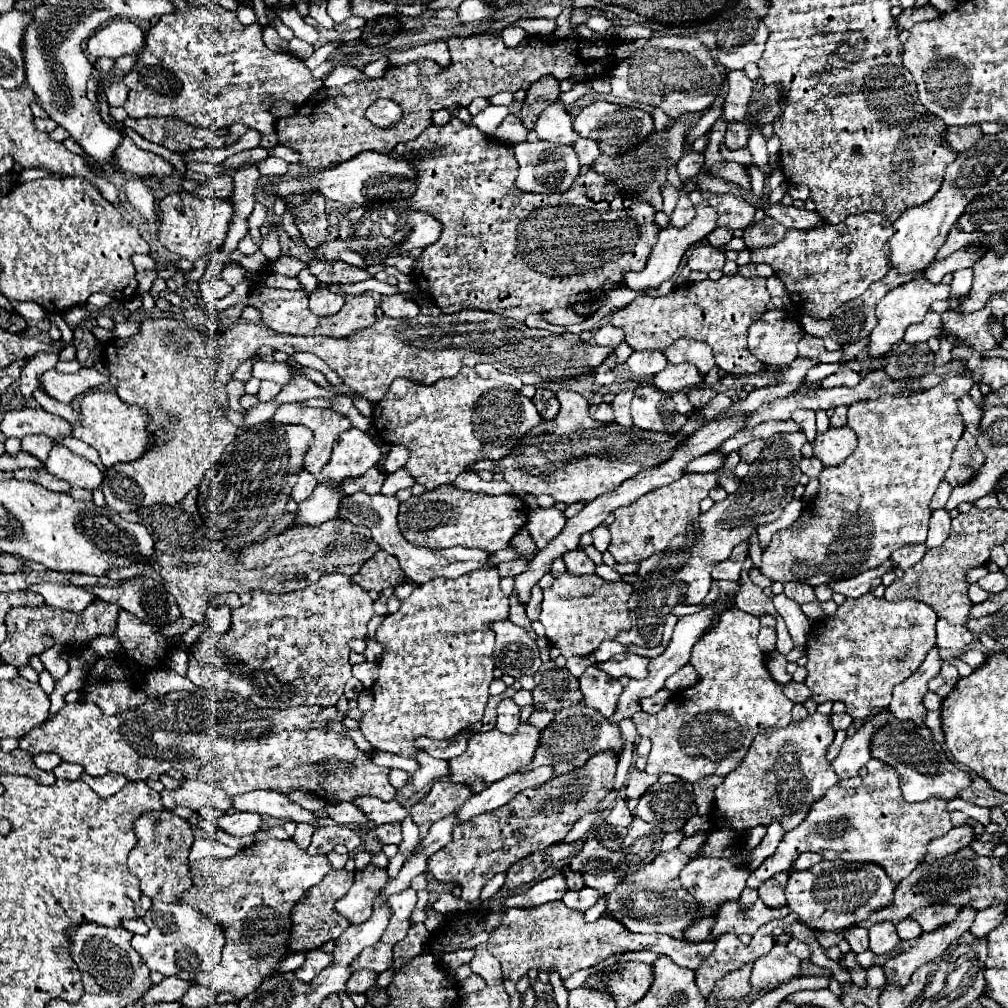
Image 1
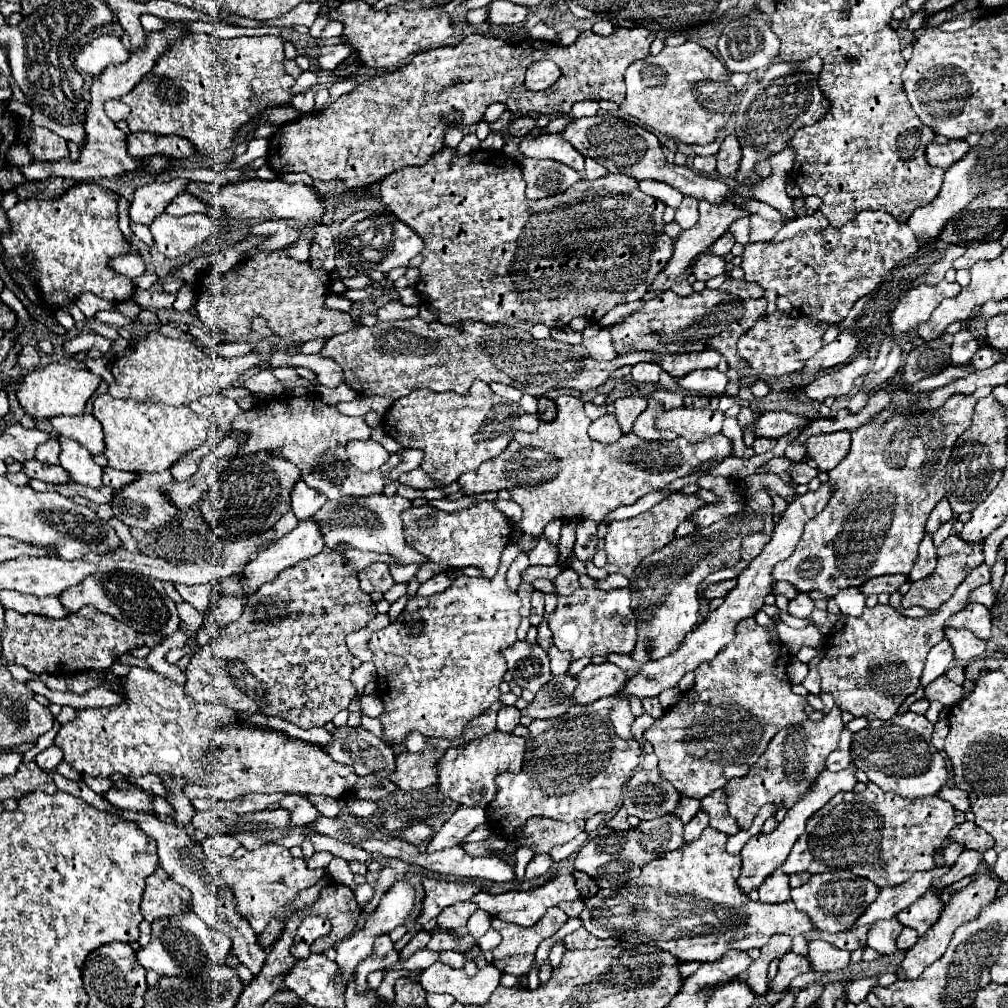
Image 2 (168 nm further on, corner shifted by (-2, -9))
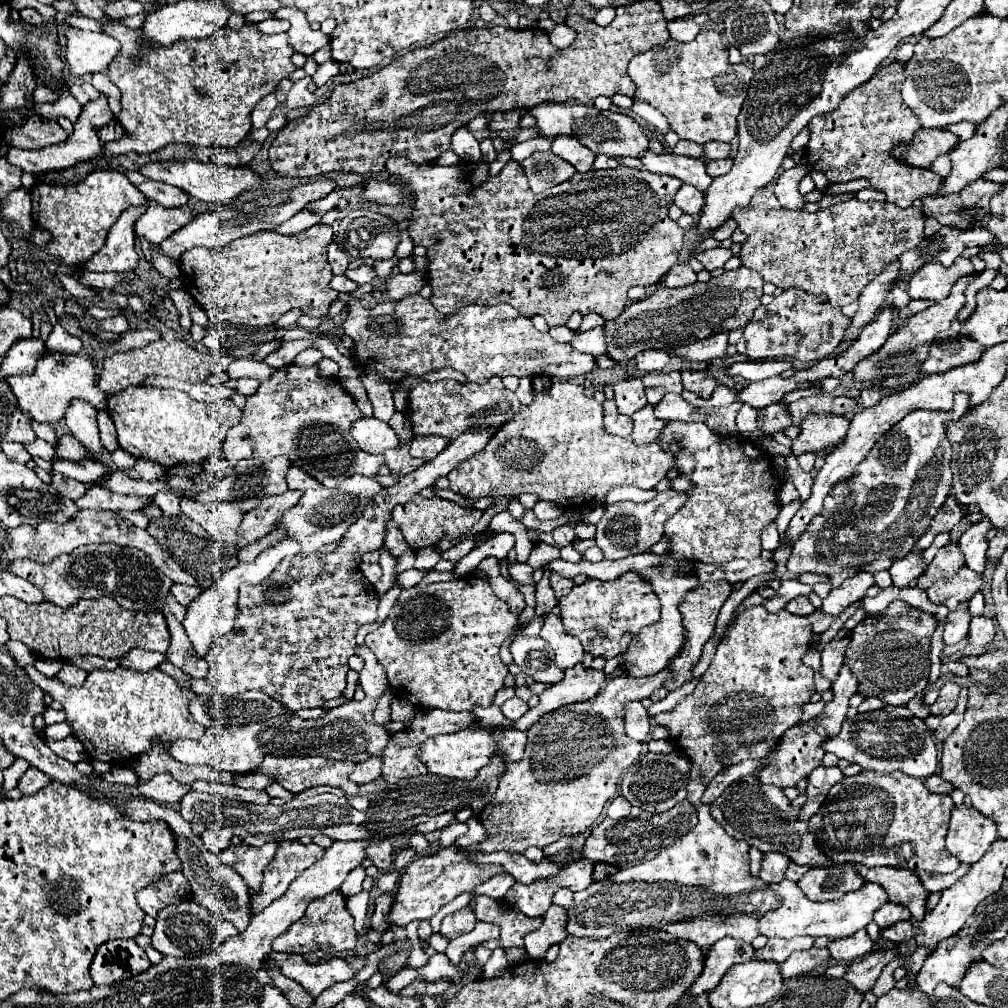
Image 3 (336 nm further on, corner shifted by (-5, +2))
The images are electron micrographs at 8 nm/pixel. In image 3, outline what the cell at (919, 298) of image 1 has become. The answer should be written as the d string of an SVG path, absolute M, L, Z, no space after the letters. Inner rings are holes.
M959 257L951 267L943 267L939 261L925 263L909 283L911 299L931 299L939 303L951 291L959 277L971 275L973 265L967 257Z

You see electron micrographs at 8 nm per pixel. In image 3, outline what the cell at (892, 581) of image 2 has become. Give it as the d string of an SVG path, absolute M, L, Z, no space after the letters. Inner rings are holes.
M857 573L849 581L843 581L839 587L833 587L831 593L823 599L823 605L819 611L825 615L839 615L851 603L863 599L867 587L871 587L873 583L875 581L871 573Z

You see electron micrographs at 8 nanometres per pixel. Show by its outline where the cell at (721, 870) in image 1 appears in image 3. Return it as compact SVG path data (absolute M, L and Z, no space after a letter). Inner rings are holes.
M817 767L809 773L809 787L807 787L807 803L805 807L801 807L799 819L801 821L809 821L817 809L821 807L821 803L825 801L829 789L839 783L843 779L843 773L839 767Z

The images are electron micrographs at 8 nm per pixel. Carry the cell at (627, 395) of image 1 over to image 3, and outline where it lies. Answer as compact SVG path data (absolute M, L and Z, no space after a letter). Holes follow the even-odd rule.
M641 379L621 381L621 383L613 385L613 391L615 391L617 407L619 407L619 411L623 415L633 415L635 411L639 411L641 407L645 407L645 403L647 403Z

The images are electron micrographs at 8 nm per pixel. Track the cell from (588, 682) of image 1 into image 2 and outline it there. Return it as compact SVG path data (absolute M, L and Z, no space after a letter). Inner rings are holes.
M616 700L616 706L610 708L610 720L612 720L614 730L618 732L620 738L624 738L624 740L630 740L632 738L630 724L634 722L634 716L630 712L628 700Z

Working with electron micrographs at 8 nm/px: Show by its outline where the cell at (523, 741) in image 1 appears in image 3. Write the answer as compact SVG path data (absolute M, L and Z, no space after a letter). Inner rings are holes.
M467 727L457 733L445 733L441 737L429 737L425 745L419 749L419 761L425 763L429 773L453 777L453 779L473 779L477 771L491 761L493 755L501 755L507 761L519 761L523 757L527 743L527 735L517 729L505 729L505 731L491 731L491 729L479 729L479 727Z

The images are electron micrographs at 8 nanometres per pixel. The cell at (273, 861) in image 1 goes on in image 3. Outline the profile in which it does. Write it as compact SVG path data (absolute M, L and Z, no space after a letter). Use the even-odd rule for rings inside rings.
M269 841L263 847L251 847L247 843L229 845L229 849L221 853L221 861L233 867L251 889L259 891L263 869L273 861L275 851L277 851L275 841Z

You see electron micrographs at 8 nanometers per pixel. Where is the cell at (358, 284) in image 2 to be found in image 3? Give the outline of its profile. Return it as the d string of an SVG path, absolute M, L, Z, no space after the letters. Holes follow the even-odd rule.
M336 241L328 246L328 262L332 267L334 275L344 274L349 265L349 259L342 253Z

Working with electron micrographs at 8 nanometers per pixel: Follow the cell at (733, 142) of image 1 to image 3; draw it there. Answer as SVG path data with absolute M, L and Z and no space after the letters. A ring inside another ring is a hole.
M719 159L719 161L713 161L713 163L707 163L707 173L711 177L719 177L719 175L725 175L729 173L733 161L731 159Z

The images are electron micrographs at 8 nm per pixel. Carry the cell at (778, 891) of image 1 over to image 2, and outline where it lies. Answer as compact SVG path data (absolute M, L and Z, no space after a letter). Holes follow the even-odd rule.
M778 868L776 872L772 872L766 882L762 882L762 886L758 888L760 892L760 902L764 904L782 904L782 902L790 902L790 884L788 884L788 876Z

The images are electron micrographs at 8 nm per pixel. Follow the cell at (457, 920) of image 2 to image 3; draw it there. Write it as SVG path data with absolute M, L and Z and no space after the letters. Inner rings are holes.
M465 907L465 909L455 911L455 913L451 913L451 915L447 915L443 919L443 923L441 923L441 935L451 941L451 939L455 939L459 935L465 935L465 933L473 931L475 925L477 925L475 915L471 913L469 907Z

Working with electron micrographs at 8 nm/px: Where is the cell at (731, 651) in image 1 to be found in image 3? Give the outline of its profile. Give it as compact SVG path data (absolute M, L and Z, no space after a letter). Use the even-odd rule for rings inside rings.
M755 605L735 617L697 689L671 711L655 715L657 725L667 727L671 741L691 759L691 781L711 781L729 765L767 755L785 729L799 723L801 707L815 691L815 671L803 663L811 635L811 623L785 609L767 613Z

